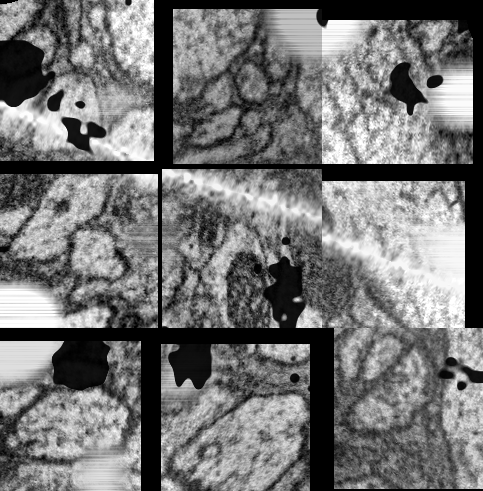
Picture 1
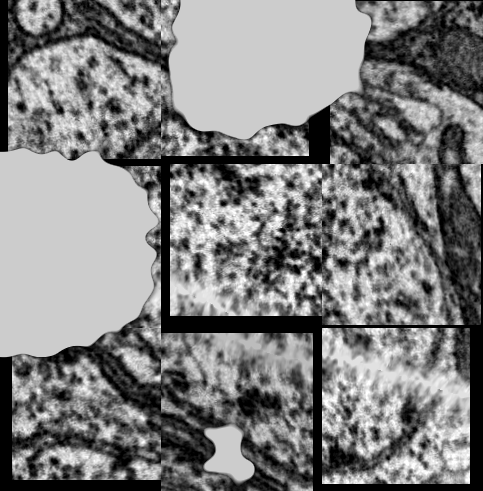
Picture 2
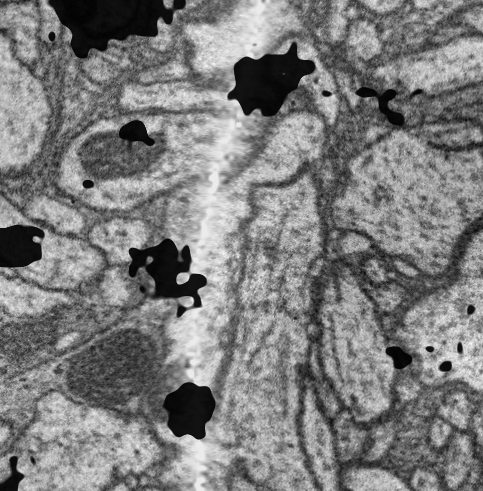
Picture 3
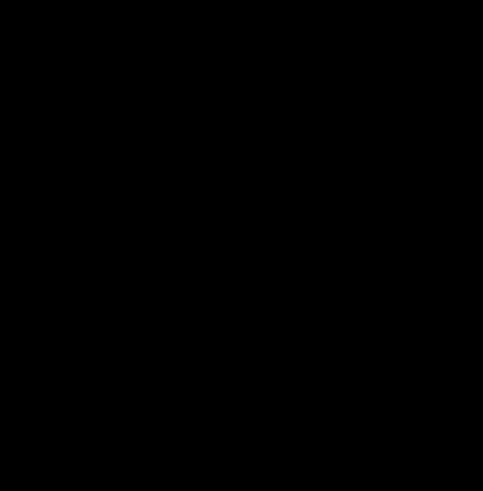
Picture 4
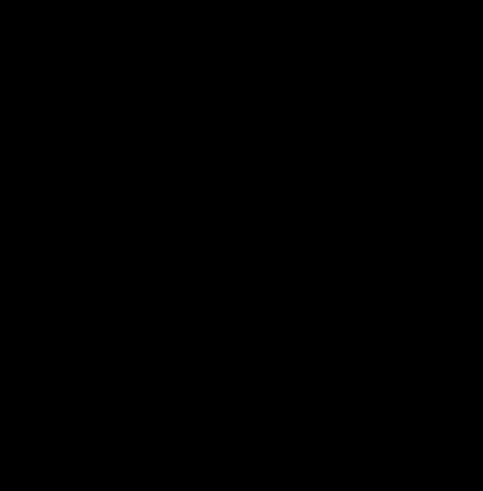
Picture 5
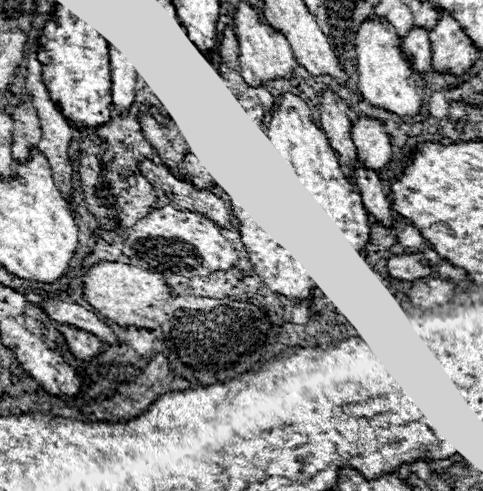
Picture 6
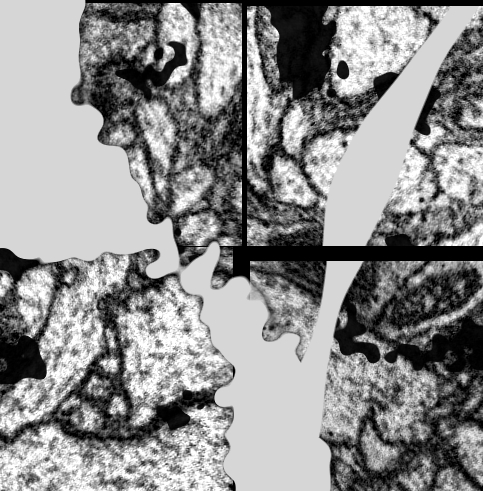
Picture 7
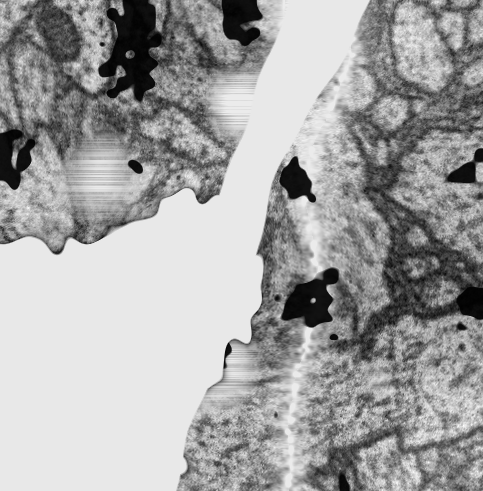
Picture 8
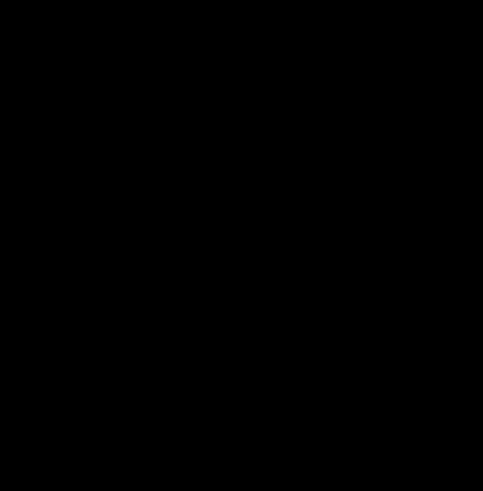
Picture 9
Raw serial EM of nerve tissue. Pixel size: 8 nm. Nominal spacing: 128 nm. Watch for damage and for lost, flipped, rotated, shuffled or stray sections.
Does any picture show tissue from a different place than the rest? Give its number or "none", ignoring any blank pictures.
2

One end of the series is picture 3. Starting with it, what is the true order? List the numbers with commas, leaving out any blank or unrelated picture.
3, 7, 8, 6, 1

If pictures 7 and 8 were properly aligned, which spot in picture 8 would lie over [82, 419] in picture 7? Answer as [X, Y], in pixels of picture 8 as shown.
[426, 299]

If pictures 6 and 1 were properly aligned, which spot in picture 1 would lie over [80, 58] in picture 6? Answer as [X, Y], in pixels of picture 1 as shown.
[38, 427]

